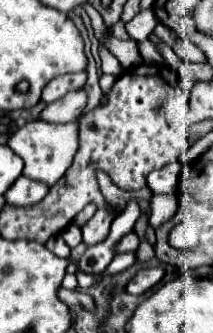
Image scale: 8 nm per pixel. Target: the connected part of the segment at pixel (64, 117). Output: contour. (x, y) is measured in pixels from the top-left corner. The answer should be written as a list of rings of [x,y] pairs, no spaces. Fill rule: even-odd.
[[[76,90],[76,92],[68,92],[66,96],[62,96],[56,102],[46,104],[46,108],[38,114],[38,120],[42,122],[56,122],[56,124],[66,124],[76,120],[82,110],[86,106],[86,92],[84,90]]]

